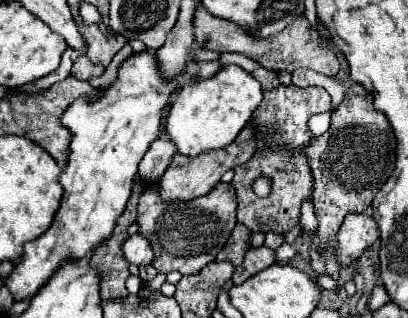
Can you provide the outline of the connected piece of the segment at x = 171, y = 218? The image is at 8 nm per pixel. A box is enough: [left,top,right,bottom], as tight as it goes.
[135,183,235,275]

